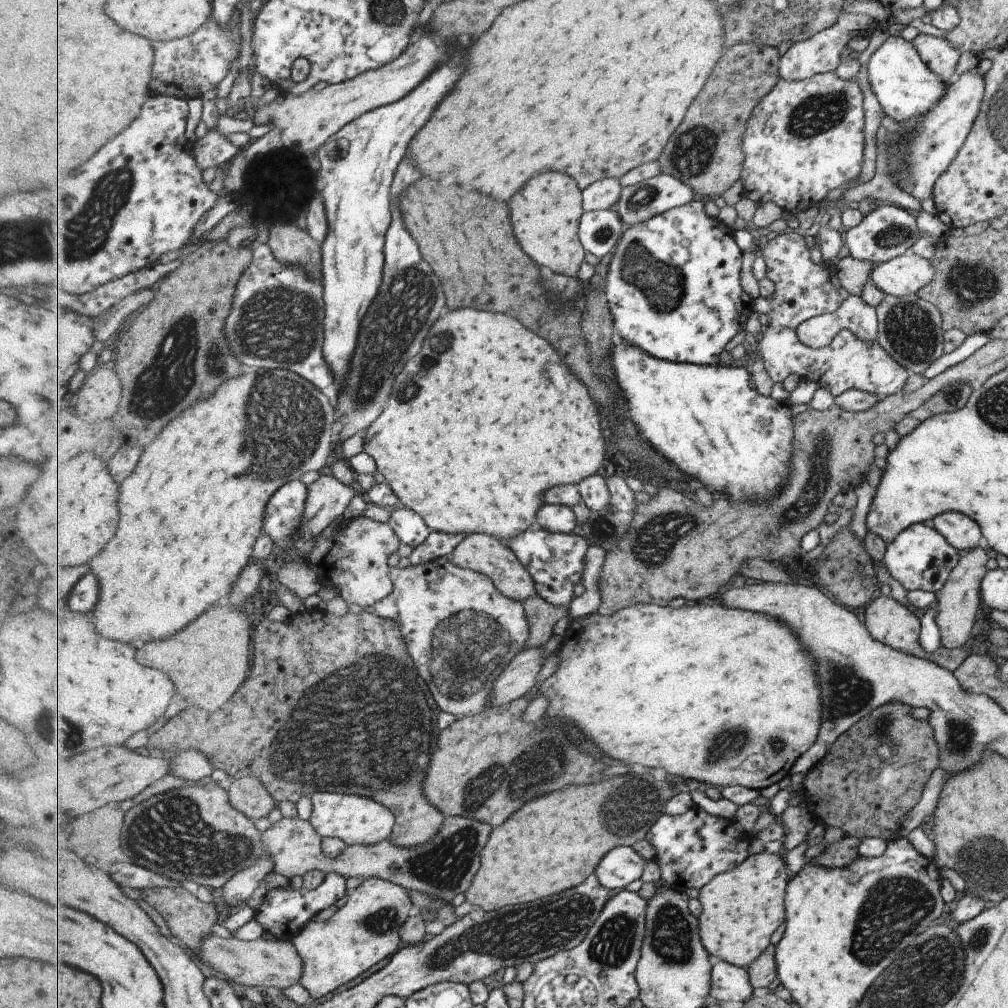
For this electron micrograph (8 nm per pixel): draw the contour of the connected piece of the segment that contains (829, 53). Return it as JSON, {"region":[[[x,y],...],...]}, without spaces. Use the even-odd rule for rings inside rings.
{"region":[[[840,13],[837,20],[829,28],[817,32],[813,38],[795,43],[783,54],[780,59],[780,76],[785,80],[805,80],[819,73],[835,70],[835,66],[839,64],[839,54],[843,52],[843,48],[851,40],[863,36],[865,26],[877,26],[877,23],[873,22],[873,18],[867,14]]]}

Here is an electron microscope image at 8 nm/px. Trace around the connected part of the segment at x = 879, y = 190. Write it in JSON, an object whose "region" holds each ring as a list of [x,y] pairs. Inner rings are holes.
{"region":[[[881,124],[877,127],[876,137],[876,158],[875,158],[875,171],[873,177],[862,184],[853,188],[848,188],[847,192],[843,192],[841,198],[845,201],[858,202],[863,198],[868,200],[887,200],[894,205],[898,204],[903,209],[909,211],[921,210],[920,202],[915,200],[913,196],[909,196],[903,190],[899,190],[887,174],[887,163],[883,154],[882,143],[885,136],[885,128]]]}

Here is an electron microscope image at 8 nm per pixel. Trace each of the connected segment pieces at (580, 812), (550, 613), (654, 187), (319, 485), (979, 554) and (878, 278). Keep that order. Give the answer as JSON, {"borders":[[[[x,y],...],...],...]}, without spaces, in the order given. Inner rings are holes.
{"borders":[[[[647,774],[647,776],[619,776],[619,778],[611,778],[611,780],[605,778],[604,780],[605,782],[601,780],[599,784],[591,784],[591,786],[570,785],[571,788],[563,788],[563,790],[559,790],[559,792],[547,794],[547,796],[543,796],[543,798],[537,798],[537,800],[529,802],[527,806],[523,806],[521,812],[515,812],[515,816],[511,816],[511,820],[507,820],[507,822],[501,824],[501,826],[494,827],[489,842],[483,849],[482,867],[479,869],[477,876],[475,876],[471,888],[465,893],[466,902],[471,903],[474,907],[481,907],[487,912],[491,912],[503,907],[513,907],[514,905],[530,903],[547,898],[547,896],[553,896],[553,894],[559,894],[559,892],[565,892],[565,890],[569,890],[569,888],[575,888],[583,884],[583,882],[597,870],[599,862],[602,862],[607,854],[610,854],[615,847],[631,847],[636,842],[639,842],[639,840],[645,840],[651,827],[661,818],[665,802],[669,802],[669,798],[671,798],[669,786],[665,786],[663,782],[659,782],[653,774]],[[507,872],[513,872],[513,876],[507,878]]],[[[539,595],[531,596],[527,600],[522,600],[521,603],[531,625],[530,639],[527,640],[525,651],[531,648],[541,648],[543,644],[547,644],[553,638],[555,624],[565,616],[571,619],[570,608],[555,608],[553,604],[549,604]]],[[[662,172],[653,179],[623,189],[616,209],[628,227],[686,205],[693,198],[695,192],[690,186]]],[[[321,475],[308,486],[310,495],[307,496],[306,516],[299,541],[306,542],[314,536],[319,537],[333,520],[343,516],[351,500],[360,493],[356,484],[352,486],[343,484],[333,475]]],[[[985,544],[975,546],[971,551],[963,552],[958,558],[957,564],[951,570],[945,586],[936,592],[937,604],[935,604],[935,626],[939,630],[939,644],[943,649],[956,649],[963,647],[969,630],[975,622],[975,614],[979,608],[979,587],[983,575],[986,573],[985,564],[988,559],[985,552]]],[[[909,249],[905,253],[874,265],[870,280],[883,294],[905,296],[916,294],[934,275],[930,260],[925,260]]]]}

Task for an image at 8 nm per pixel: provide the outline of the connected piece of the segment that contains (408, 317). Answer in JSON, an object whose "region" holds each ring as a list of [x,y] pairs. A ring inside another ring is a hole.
{"region":[[[405,158],[403,164],[399,166],[399,172],[395,176],[395,184],[393,184],[393,190],[391,190],[391,200],[393,200],[391,210],[393,210],[395,220],[393,220],[393,224],[389,228],[389,234],[387,234],[386,266],[384,267],[381,290],[378,299],[375,299],[375,302],[371,304],[371,310],[367,312],[366,319],[363,320],[362,331],[359,332],[359,344],[357,350],[355,350],[355,360],[351,364],[350,379],[347,380],[347,388],[343,388],[341,396],[336,396],[335,407],[339,414],[338,424],[341,441],[347,440],[351,436],[363,435],[373,426],[373,422],[377,421],[379,416],[383,414],[383,410],[387,408],[393,382],[397,380],[399,372],[403,372],[407,362],[421,352],[423,342],[427,340],[433,324],[441,316],[447,314],[445,312],[447,302],[445,302],[443,284],[441,284],[439,276],[431,270],[431,266],[427,266],[427,262],[421,256],[419,244],[415,242],[415,238],[411,236],[411,232],[405,226],[403,210],[401,210],[401,204],[399,204],[401,194],[407,188],[411,188],[419,178],[421,178],[419,170],[415,170],[413,164],[409,162],[409,158]]]}

